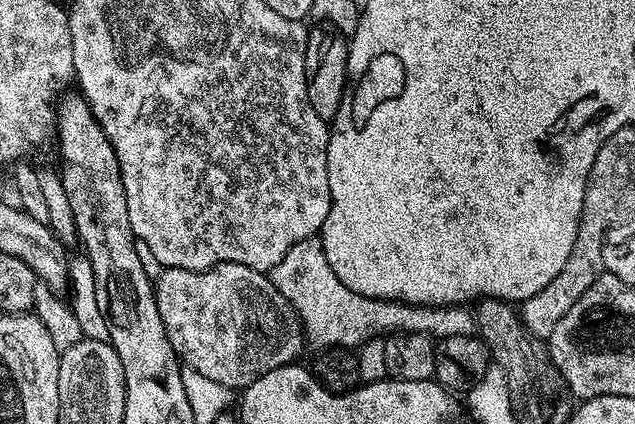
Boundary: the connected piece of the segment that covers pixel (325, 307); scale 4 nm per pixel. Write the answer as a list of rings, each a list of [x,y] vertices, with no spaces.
[[[318,236],[292,244],[284,260],[269,270],[268,277],[274,289],[288,300],[297,314],[305,341],[318,346],[314,348],[359,348],[370,339],[397,333],[429,334],[437,340],[448,336],[468,336],[476,330],[473,313],[465,305],[407,306],[352,292],[352,288],[340,284],[336,272],[328,268],[322,239]]]

